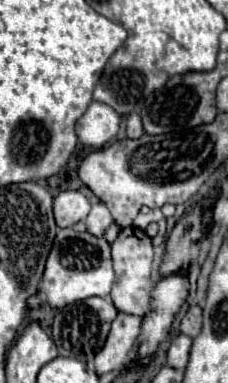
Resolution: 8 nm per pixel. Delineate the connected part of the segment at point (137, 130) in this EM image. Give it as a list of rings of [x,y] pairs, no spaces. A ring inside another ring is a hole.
[[[130,113],[130,115],[128,115],[126,133],[128,133],[130,139],[138,139],[138,137],[144,135],[144,127],[142,127],[142,121],[140,121],[140,115],[138,115],[138,113]]]

